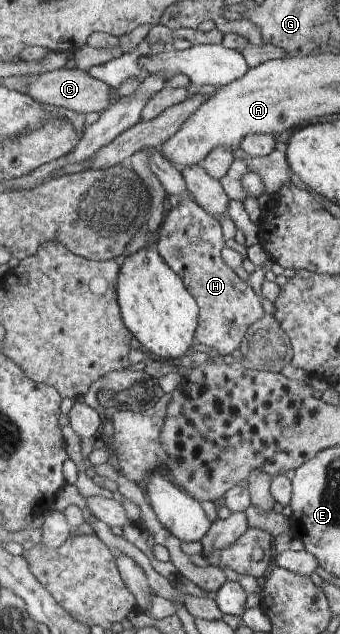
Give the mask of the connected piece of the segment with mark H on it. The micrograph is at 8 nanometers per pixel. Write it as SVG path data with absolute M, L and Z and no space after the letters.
M182 195L175 208L167 209L165 222L158 231L155 247L166 263L184 279L186 287L200 305L201 323L195 339L208 349L214 348L220 356L239 349L242 339L254 323L266 315L262 299L246 281L242 281L222 255L227 239L222 235L218 219L196 200Z

